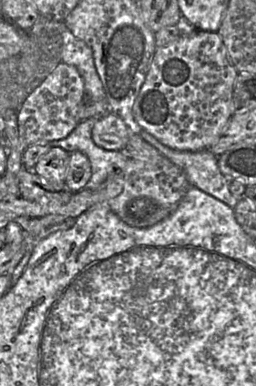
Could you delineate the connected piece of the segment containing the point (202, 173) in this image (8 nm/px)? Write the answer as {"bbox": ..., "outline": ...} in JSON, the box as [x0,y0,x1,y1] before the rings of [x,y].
{"bbox":[139,132,239,208],"outline":[[[139,132],[143,141],[152,145],[162,155],[181,167],[190,183],[190,186],[211,195],[231,208],[239,201],[229,190],[229,178],[219,169],[218,156],[210,150],[197,152],[179,151],[169,148],[158,141],[148,132]]]}

